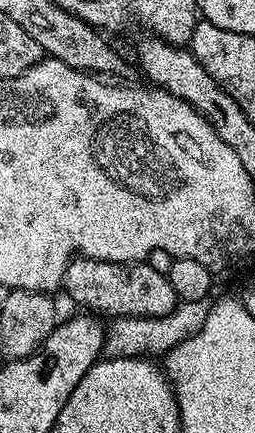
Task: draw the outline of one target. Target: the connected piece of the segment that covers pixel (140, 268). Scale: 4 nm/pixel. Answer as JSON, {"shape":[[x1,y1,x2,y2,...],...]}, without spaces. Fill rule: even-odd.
{"shape":[[95,262,96,281,80,281,76,285,76,301,80,305,89,305,97,314,112,313,130,317,160,317,174,312,178,298,174,287,170,287,165,274,154,271,146,263,109,263]]}

